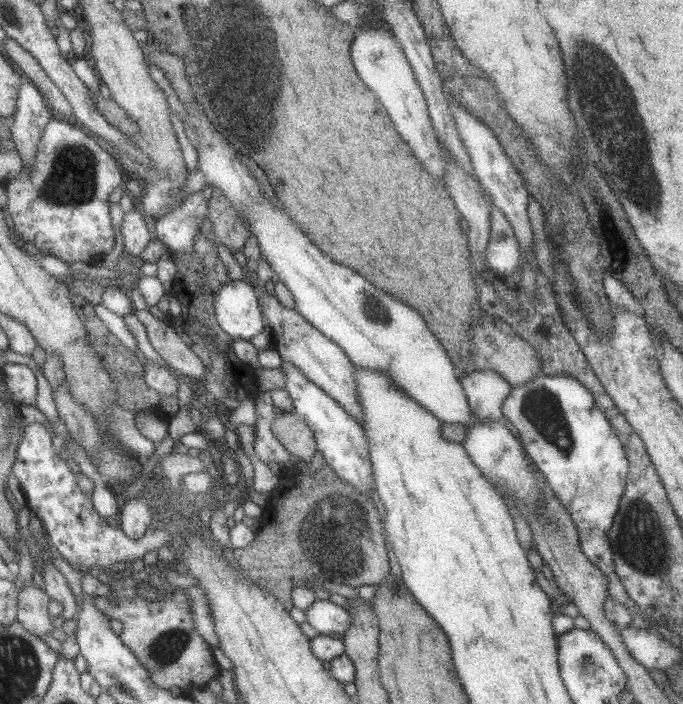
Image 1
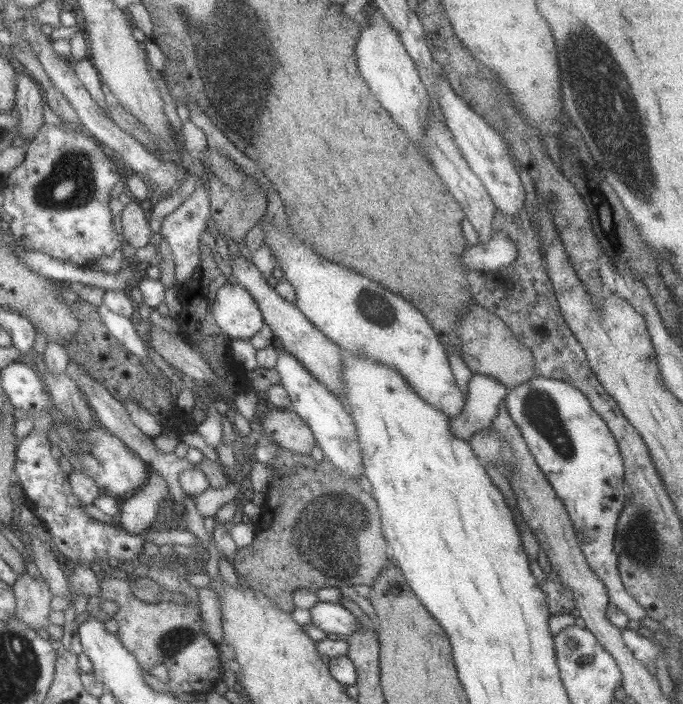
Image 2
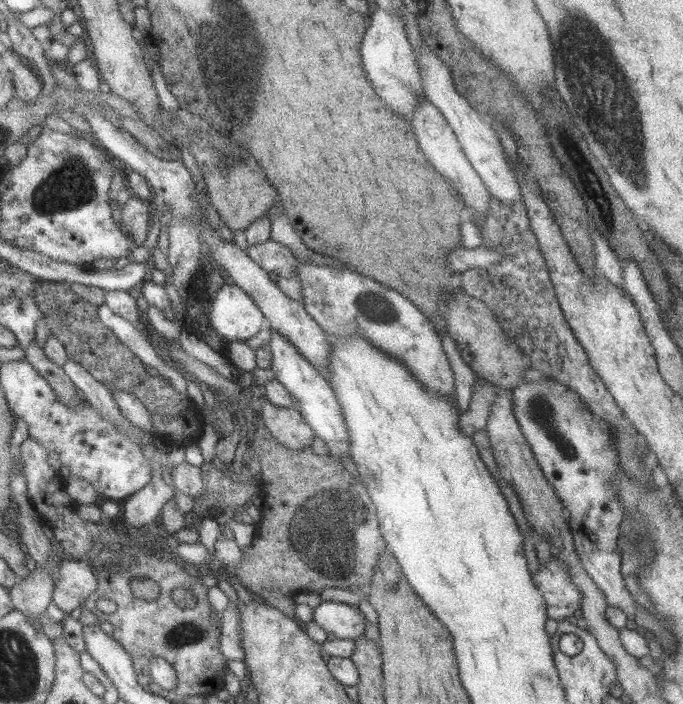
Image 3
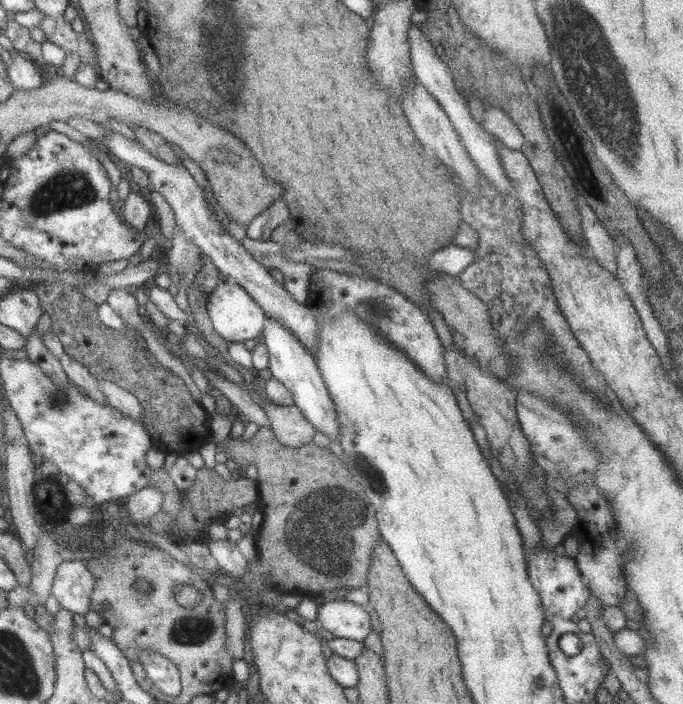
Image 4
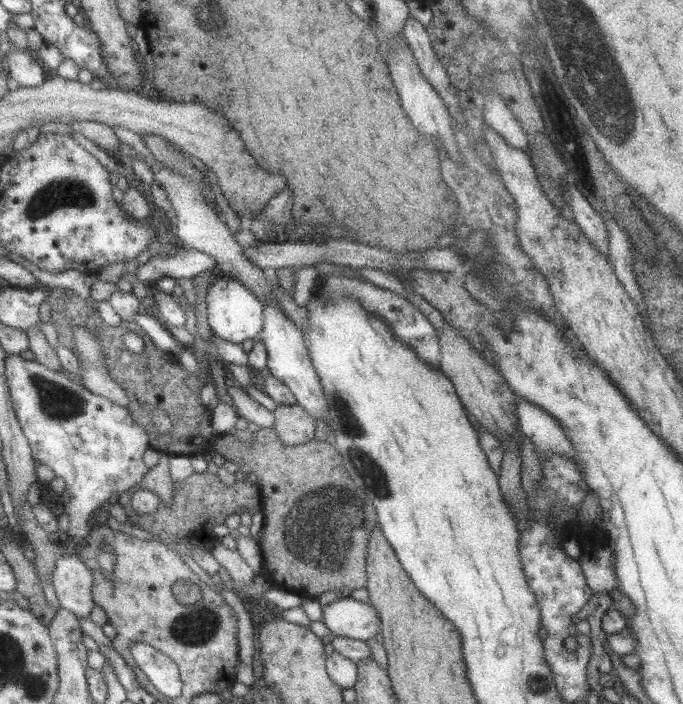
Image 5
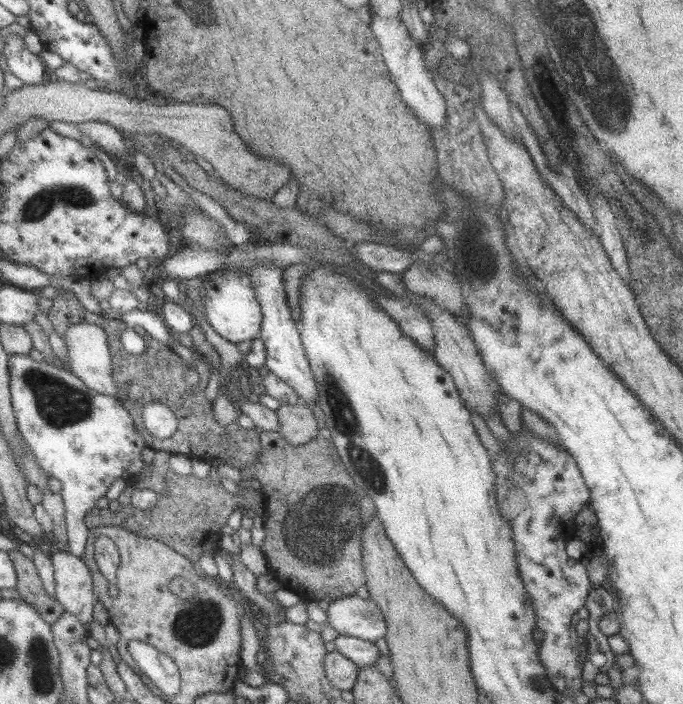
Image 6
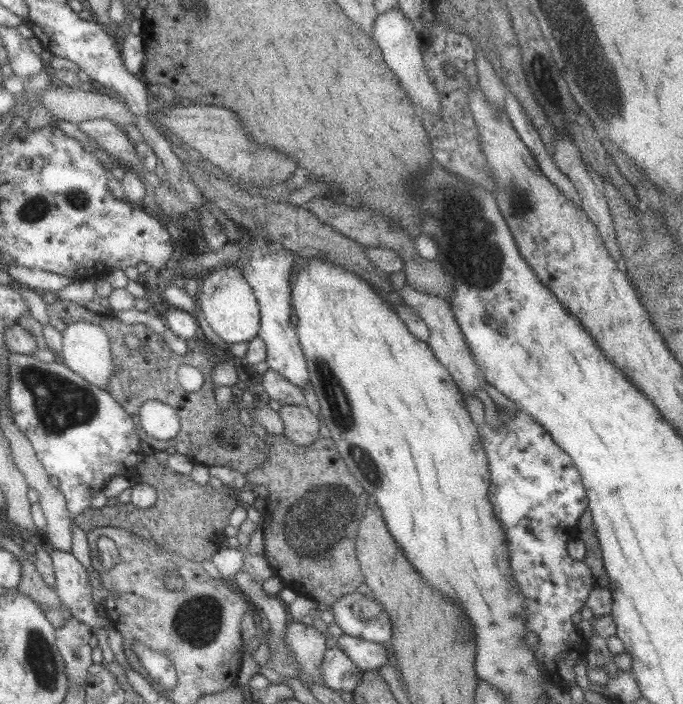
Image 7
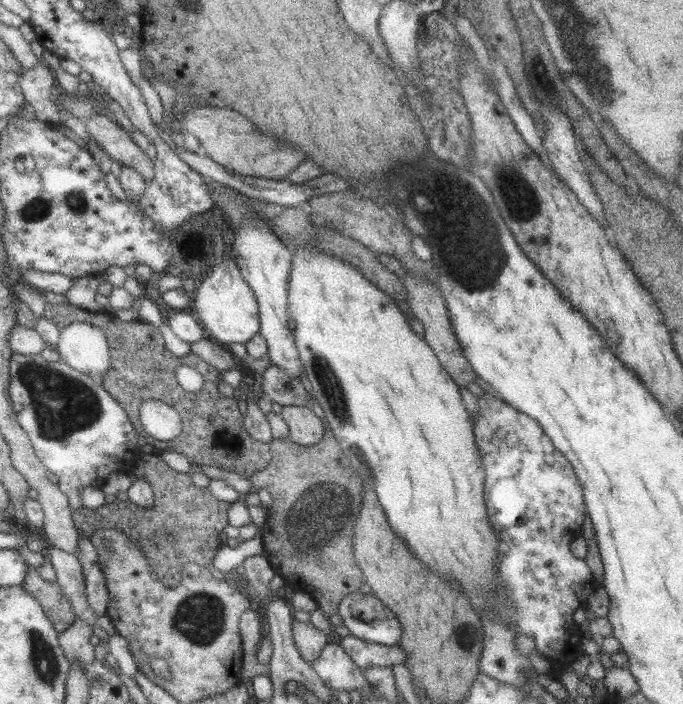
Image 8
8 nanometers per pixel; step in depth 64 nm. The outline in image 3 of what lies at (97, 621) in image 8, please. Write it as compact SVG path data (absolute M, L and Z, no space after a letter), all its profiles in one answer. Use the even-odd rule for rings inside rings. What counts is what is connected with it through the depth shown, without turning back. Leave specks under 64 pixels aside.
M65 558L58 568L59 578L52 592L53 603L65 614L77 606L83 608L84 600L97 589L93 562Z

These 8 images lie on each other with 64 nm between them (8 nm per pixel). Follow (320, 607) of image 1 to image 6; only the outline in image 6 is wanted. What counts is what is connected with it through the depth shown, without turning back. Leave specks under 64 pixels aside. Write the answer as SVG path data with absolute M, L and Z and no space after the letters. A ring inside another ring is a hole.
M347 595L335 599L324 611L325 625L330 625L339 635L375 642L385 636L385 621L373 599Z

